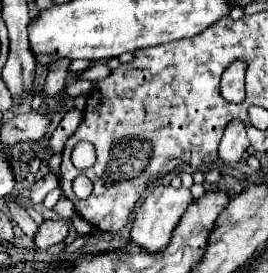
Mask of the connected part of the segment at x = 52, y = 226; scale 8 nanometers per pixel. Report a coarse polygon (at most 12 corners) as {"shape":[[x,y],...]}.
{"shape":[[46,221],[40,225],[34,243],[48,249],[62,243],[70,225],[66,221]]}

